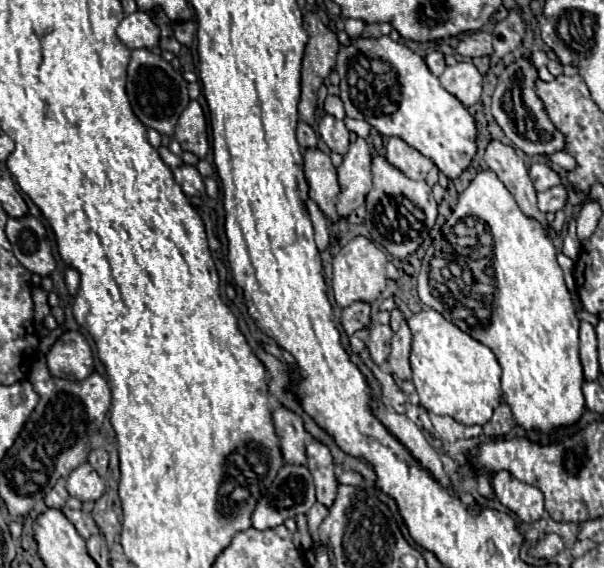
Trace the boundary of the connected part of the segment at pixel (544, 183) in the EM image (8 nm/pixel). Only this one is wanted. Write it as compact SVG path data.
M534 163L530 167L530 179L532 179L536 191L546 191L560 183L560 175L554 169L550 169L550 165L546 165L546 163Z

